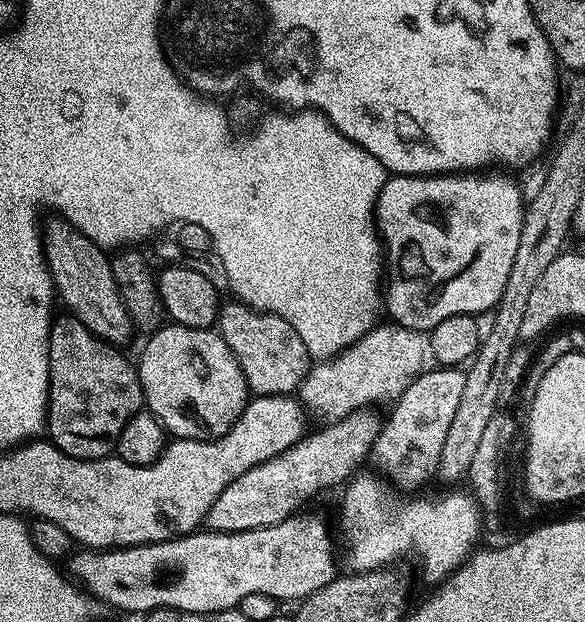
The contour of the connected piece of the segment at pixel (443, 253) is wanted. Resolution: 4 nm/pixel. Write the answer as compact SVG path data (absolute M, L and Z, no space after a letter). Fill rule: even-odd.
M468 171L466 173L437 173L433 177L405 177L402 175L388 176L387 182L381 187L379 198L375 204L375 223L385 250L385 309L391 312L390 320L397 325L410 329L429 331L437 327L437 323L449 319L449 315L458 313L477 314L488 306L499 304L505 291L505 283L509 283L509 271L513 271L513 259L517 259L517 243L521 243L521 229L525 212L525 197L519 185L503 171Z

